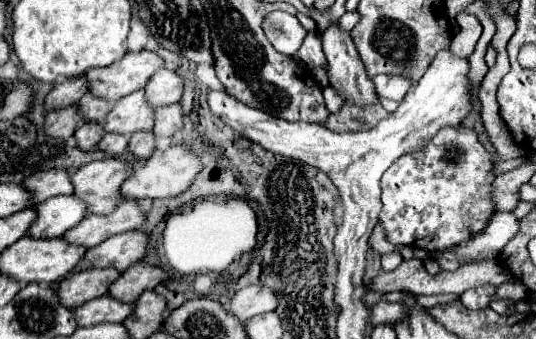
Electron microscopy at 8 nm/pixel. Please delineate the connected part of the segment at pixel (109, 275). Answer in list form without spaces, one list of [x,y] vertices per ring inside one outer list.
[[[94,268],[76,272],[60,282],[58,292],[62,294],[62,302],[70,308],[78,308],[84,302],[108,294],[108,286],[120,278],[120,272],[114,268]]]

